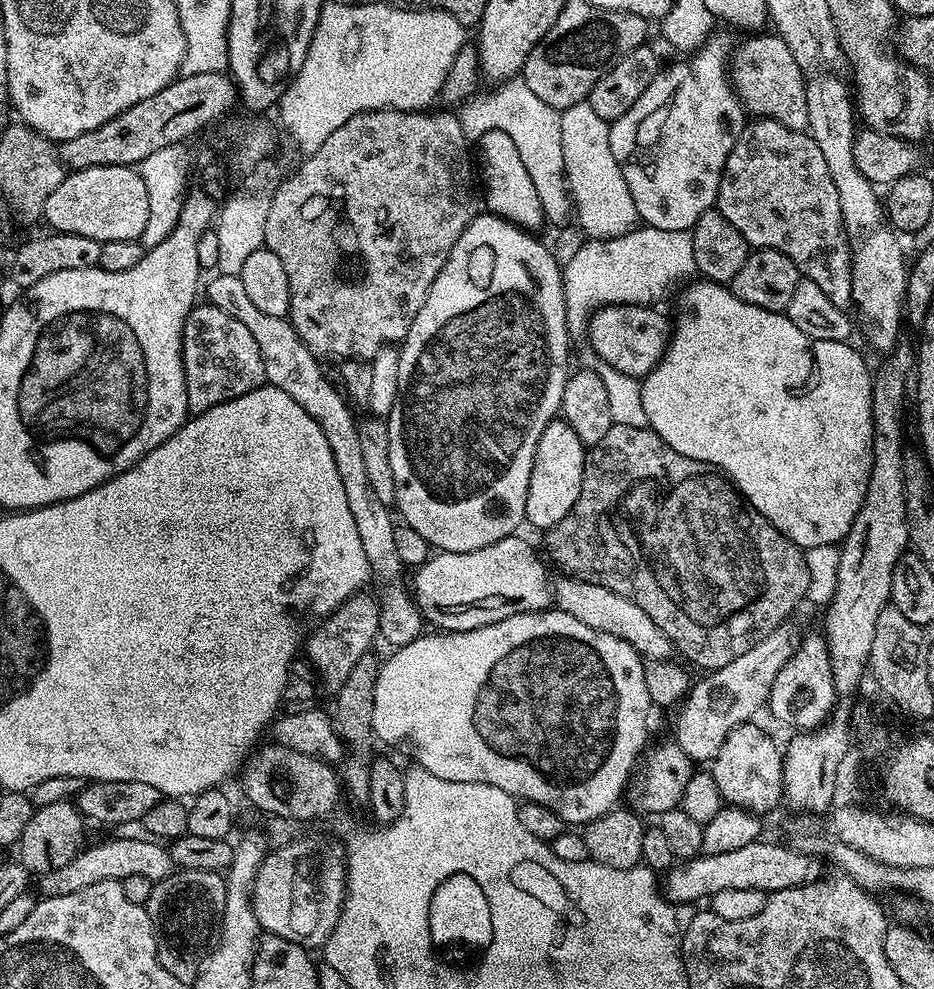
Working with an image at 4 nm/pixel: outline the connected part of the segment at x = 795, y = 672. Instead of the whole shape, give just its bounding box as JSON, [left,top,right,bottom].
[767,635,837,730]

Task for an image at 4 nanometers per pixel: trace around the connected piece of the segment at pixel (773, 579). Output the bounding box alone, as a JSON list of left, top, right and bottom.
[546,424,810,670]

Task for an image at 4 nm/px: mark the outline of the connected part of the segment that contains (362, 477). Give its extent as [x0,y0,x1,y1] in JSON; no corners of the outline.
[206,274,402,576]

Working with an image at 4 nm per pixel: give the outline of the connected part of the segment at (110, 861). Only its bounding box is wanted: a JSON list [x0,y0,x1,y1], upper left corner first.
[39,836,174,897]

